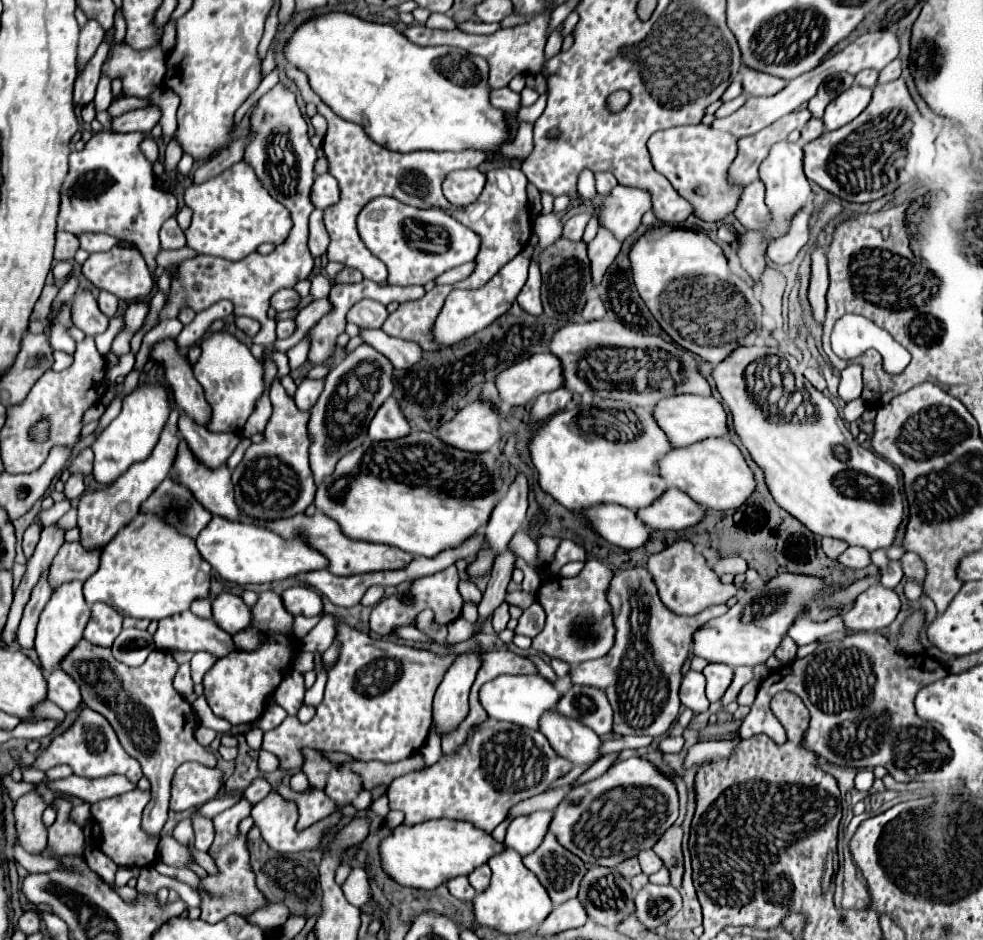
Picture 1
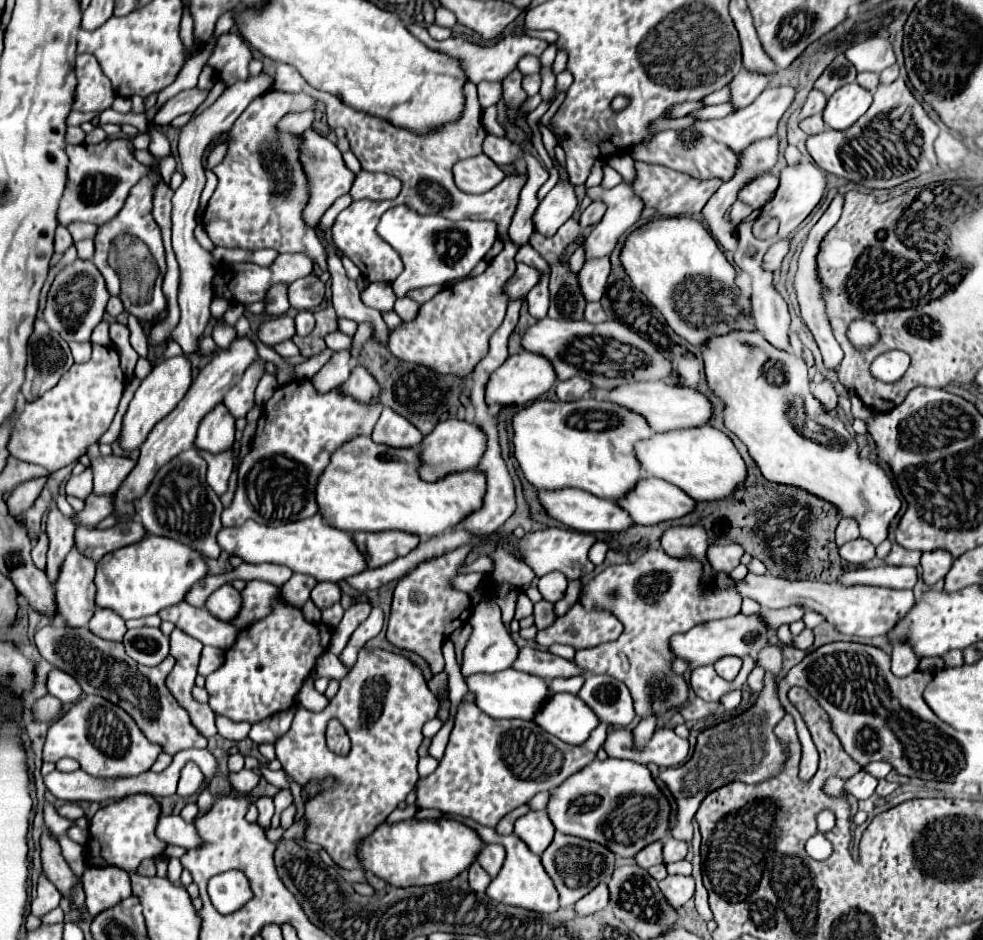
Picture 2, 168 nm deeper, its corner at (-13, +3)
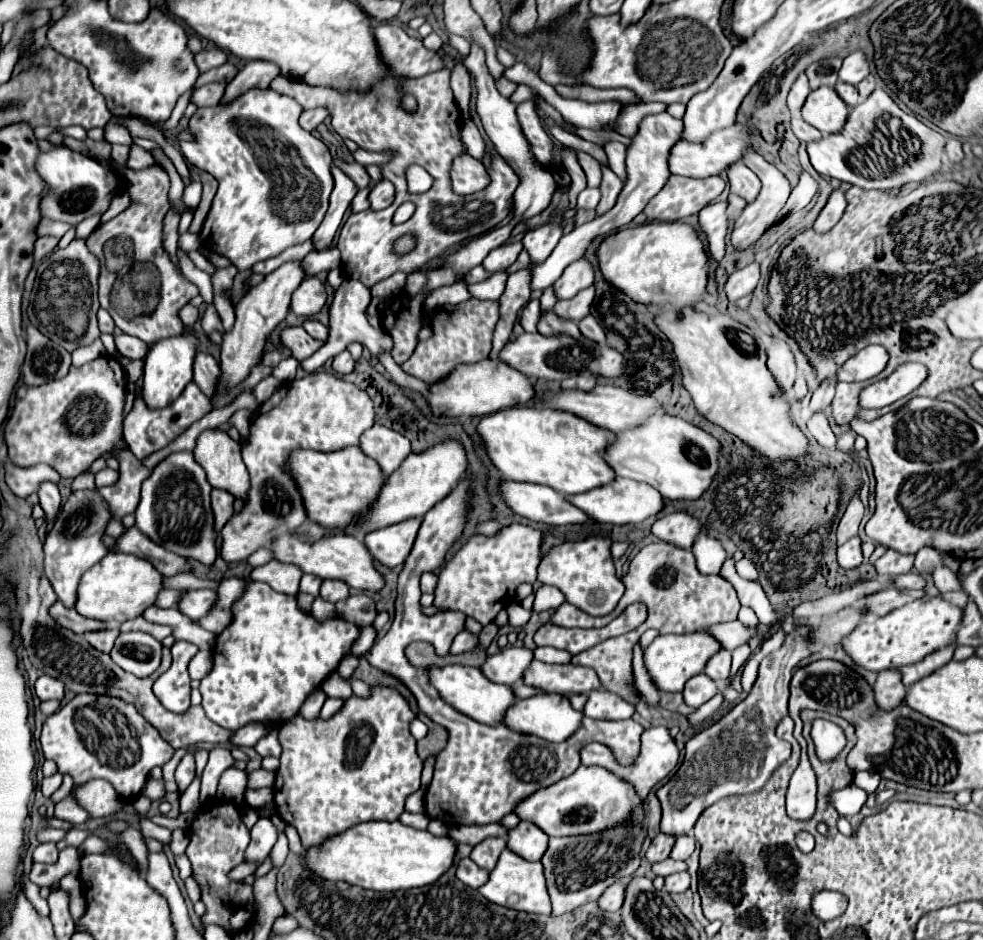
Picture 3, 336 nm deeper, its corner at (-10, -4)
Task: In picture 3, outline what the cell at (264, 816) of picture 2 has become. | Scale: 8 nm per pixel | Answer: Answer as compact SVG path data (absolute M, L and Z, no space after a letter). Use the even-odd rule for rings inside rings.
M258 819L258 823L252 827L252 841L246 849L246 863L262 865L264 859L270 855L274 843L278 841L278 829L270 819Z

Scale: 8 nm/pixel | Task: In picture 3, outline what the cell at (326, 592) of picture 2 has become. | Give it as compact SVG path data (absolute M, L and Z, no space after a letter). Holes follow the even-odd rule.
M326 579L326 581L322 583L320 597L326 599L326 601L336 603L336 601L346 599L346 597L348 597L348 591L350 591L350 587L348 587L344 581L330 581L330 579Z

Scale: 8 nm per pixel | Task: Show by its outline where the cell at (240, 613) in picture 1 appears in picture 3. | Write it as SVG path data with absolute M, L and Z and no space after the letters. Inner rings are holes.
M198 589L198 591L184 591L178 599L178 611L182 611L182 615L190 617L192 621L196 621L198 617L204 617L210 607L216 601L216 593L214 589Z

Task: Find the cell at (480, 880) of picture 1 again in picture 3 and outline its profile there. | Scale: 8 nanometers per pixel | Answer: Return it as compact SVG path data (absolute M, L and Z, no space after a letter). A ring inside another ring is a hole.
M488 837L472 849L470 859L474 863L478 863L478 867L492 871L504 849L506 849L506 839L504 837Z

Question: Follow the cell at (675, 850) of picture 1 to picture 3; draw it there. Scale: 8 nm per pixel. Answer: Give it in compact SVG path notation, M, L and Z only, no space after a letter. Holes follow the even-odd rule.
M796 625L790 633L786 633L782 647L760 661L758 679L754 681L748 697L734 705L712 727L686 741L686 753L680 769L656 793L662 803L662 833L690 833L706 807L728 795L754 793L762 789L774 769L790 757L790 743L778 739L774 731L778 721L788 715L788 683L792 669L814 653L808 631L810 625Z

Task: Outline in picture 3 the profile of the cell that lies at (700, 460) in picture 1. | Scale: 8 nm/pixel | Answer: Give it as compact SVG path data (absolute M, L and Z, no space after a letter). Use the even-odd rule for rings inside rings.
M658 413L634 429L624 429L604 451L606 463L618 477L628 477L652 485L668 499L698 499L718 473L718 441L704 429L668 415Z

